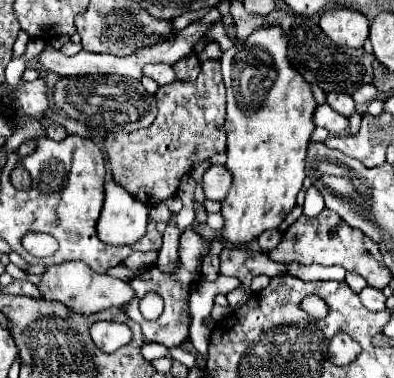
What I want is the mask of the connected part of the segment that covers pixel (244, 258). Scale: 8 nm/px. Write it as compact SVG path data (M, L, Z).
M226 248L222 250L220 260L220 274L238 278L246 288L250 288L252 278L258 274L266 274L270 278L288 274L286 264L270 260L264 252L252 252L246 248Z

